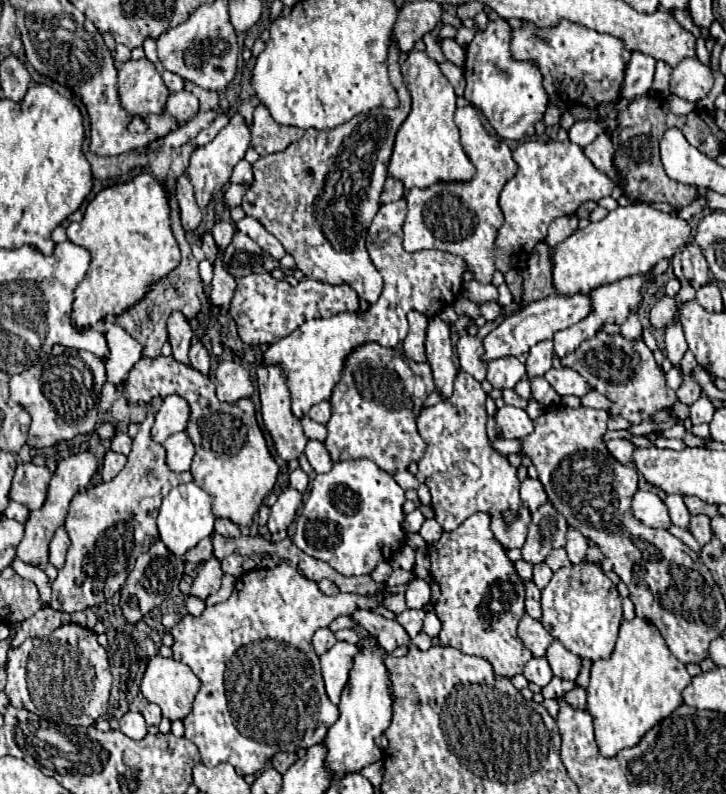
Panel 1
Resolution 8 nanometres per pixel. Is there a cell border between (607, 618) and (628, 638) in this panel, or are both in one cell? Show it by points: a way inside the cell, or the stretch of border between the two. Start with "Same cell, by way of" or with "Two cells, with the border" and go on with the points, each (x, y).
Two cells, with the border (593, 662), (602, 659), (606, 660), (608, 657), (611, 657), (615, 649), (621, 622), (624, 621)

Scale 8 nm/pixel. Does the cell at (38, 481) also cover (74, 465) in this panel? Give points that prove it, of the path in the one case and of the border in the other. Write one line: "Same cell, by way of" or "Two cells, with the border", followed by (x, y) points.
Two cells, with the border (30, 511), (41, 509), (41, 506), (43, 506), (43, 504), (45, 503), (49, 482), (51, 481), (53, 470)

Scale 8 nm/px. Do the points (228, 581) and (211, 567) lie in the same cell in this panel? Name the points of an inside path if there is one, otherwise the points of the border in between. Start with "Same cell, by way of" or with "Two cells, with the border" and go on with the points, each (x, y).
Two cells, with the border (205, 601), (211, 594), (214, 594), (215, 592), (219, 591), (224, 574)

